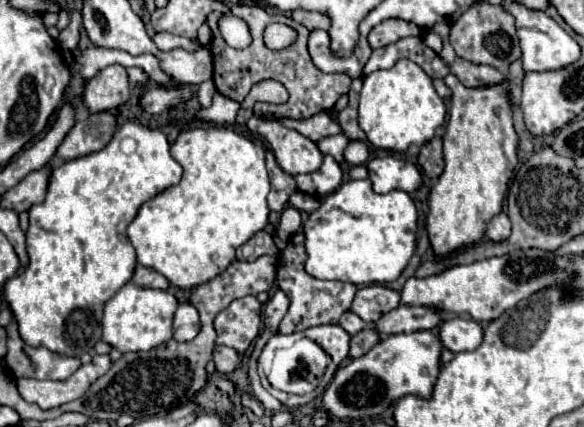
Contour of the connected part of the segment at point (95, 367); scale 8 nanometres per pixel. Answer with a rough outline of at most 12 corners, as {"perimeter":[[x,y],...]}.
{"perimeter":[[93,356],[67,380],[17,378],[17,390],[43,410],[77,400],[111,366]]}

